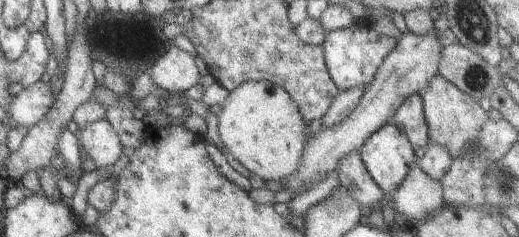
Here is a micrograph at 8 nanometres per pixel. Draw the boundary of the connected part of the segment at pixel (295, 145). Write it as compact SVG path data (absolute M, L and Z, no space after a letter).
M267 80L240 83L220 103L217 133L227 153L249 173L267 180L282 180L295 171L305 142L308 125L304 123L296 103L281 87Z

